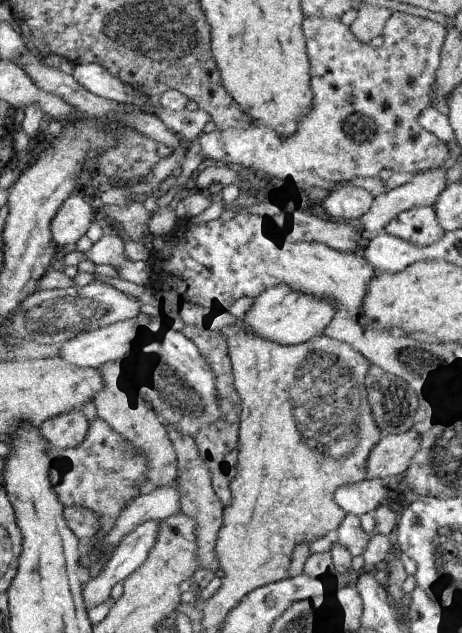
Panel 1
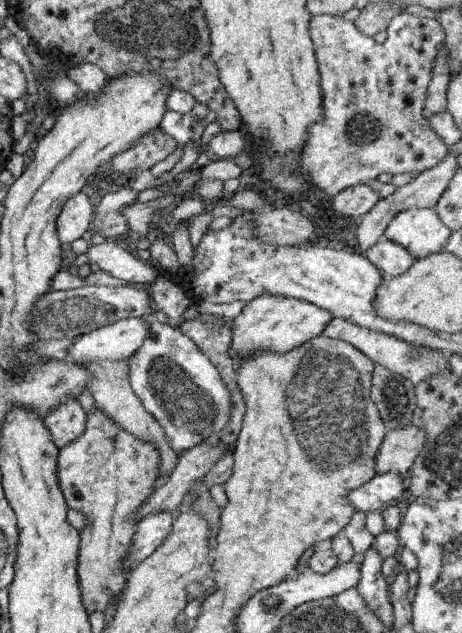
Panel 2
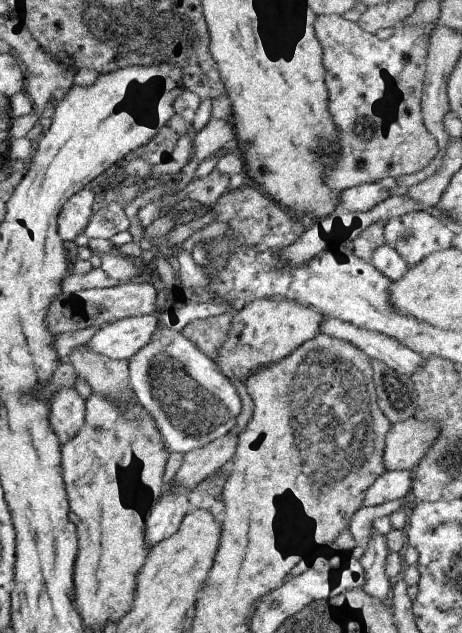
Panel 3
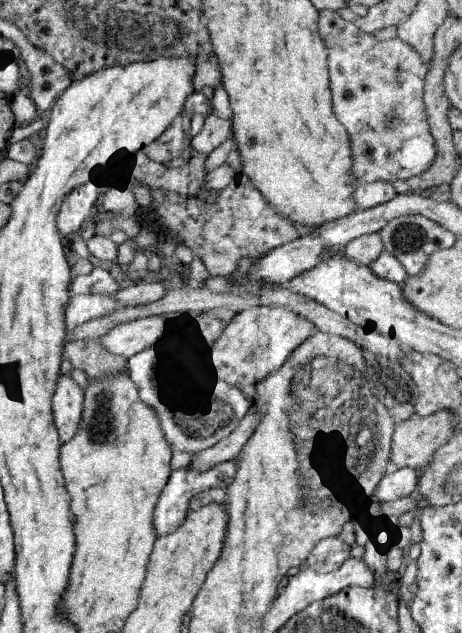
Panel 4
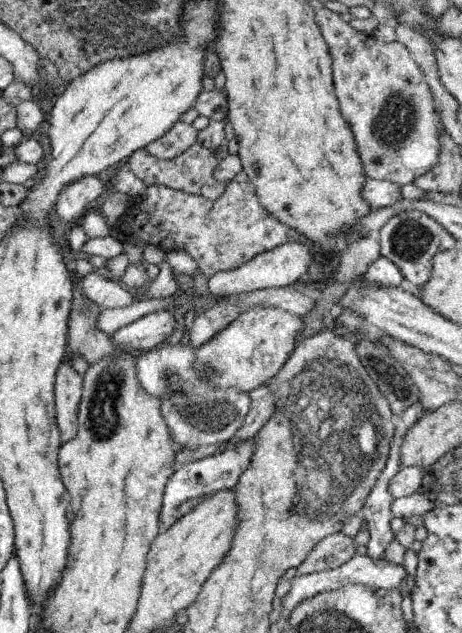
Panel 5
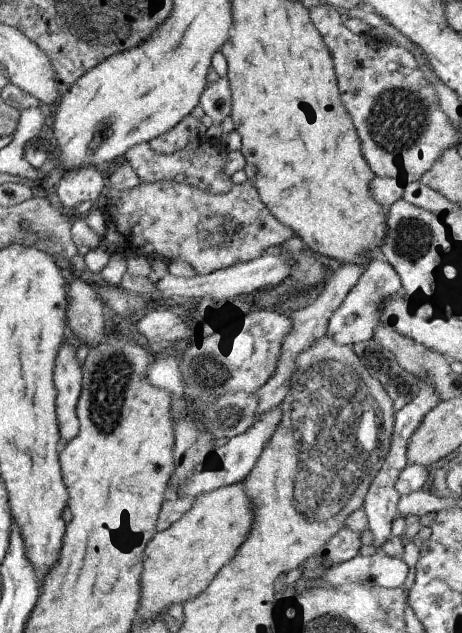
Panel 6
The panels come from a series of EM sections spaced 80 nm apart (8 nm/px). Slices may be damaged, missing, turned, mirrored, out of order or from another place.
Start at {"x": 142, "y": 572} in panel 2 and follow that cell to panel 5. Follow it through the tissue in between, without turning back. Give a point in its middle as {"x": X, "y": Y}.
{"x": 179, "y": 560}

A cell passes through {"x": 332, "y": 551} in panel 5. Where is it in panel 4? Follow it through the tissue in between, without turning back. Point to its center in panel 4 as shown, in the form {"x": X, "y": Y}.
{"x": 328, "y": 555}

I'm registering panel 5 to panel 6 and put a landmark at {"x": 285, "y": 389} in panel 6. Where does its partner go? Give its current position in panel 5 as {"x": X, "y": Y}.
{"x": 285, "y": 389}

